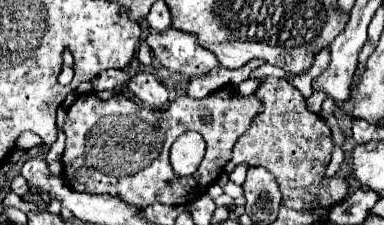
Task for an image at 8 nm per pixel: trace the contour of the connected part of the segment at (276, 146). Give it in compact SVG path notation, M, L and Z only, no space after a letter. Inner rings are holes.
M261 77L259 83L253 95L263 103L263 111L257 113L251 127L237 139L231 161L235 165L247 163L265 167L275 177L285 207L315 209L343 201L350 187L348 180L340 176L321 177L333 151L331 129L317 113L307 109L305 97L287 79ZM315 197L319 197L319 201L315 201Z

